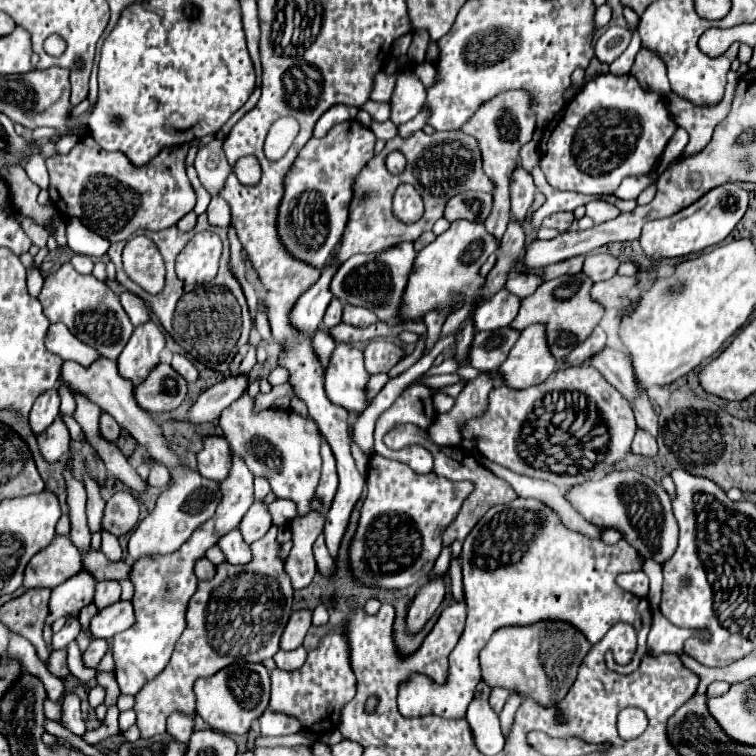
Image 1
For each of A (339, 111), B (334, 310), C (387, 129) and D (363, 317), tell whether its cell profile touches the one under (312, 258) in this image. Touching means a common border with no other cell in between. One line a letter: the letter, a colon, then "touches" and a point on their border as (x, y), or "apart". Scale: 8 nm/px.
A: touches (332, 127)
B: apart
C: touches (373, 133)
D: apart

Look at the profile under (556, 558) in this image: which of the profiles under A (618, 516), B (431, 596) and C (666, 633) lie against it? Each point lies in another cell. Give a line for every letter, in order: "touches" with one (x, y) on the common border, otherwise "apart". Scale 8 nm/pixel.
A: touches (633, 547)
B: apart
C: touches (648, 633)

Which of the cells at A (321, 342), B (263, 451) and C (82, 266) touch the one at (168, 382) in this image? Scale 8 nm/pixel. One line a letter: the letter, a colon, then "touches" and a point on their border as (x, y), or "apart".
A: apart
B: apart
C: apart

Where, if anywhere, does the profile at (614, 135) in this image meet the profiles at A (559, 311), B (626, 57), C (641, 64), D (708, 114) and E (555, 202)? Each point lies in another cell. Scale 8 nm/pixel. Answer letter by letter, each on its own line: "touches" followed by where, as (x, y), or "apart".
A: apart
B: touches (618, 74)
C: touches (645, 88)
D: touches (670, 113)
E: touches (560, 189)

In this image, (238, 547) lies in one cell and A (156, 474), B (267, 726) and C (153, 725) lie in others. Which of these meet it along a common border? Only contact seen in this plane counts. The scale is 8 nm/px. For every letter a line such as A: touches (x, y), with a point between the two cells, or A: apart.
A: apart
B: apart
C: touches (242, 564)

